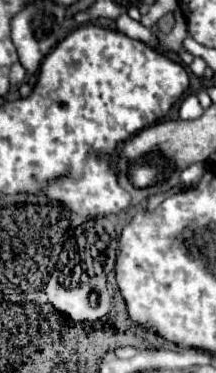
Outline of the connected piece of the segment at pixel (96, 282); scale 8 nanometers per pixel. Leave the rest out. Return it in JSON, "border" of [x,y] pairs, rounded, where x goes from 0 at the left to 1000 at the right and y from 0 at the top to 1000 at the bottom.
{"border":[[[444,713],[417,718],[426,718],[417,729],[380,729],[361,761],[343,761],[343,751],[222,751],[213,761],[213,788],[231,815],[278,836],[315,842],[333,863],[444,863],[472,847],[491,847],[491,836],[509,831],[519,794],[491,777],[491,729],[444,724]]]}

